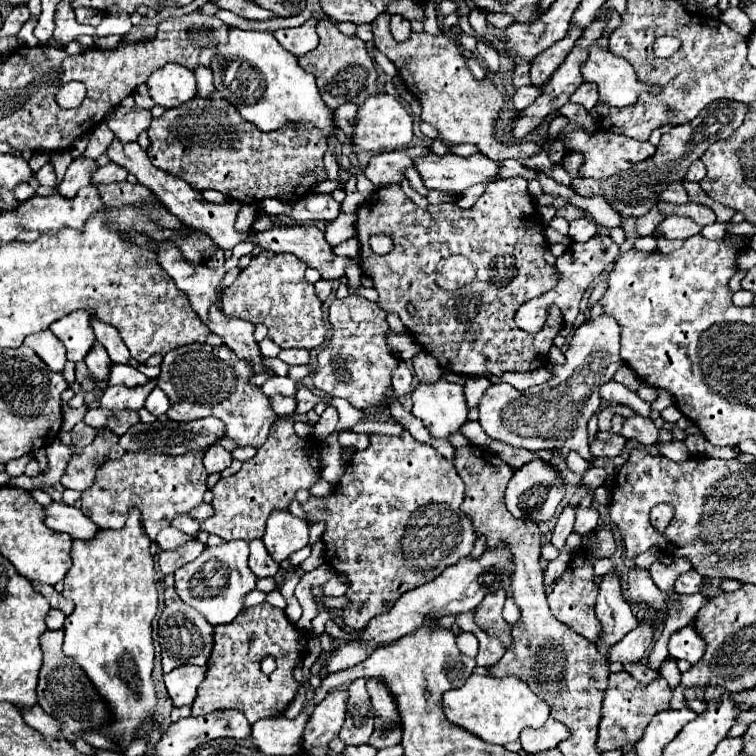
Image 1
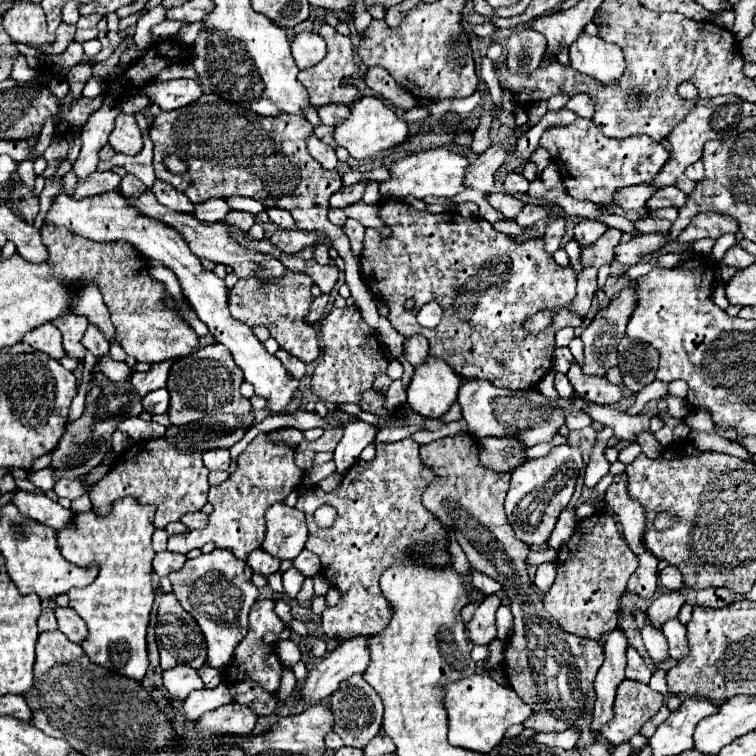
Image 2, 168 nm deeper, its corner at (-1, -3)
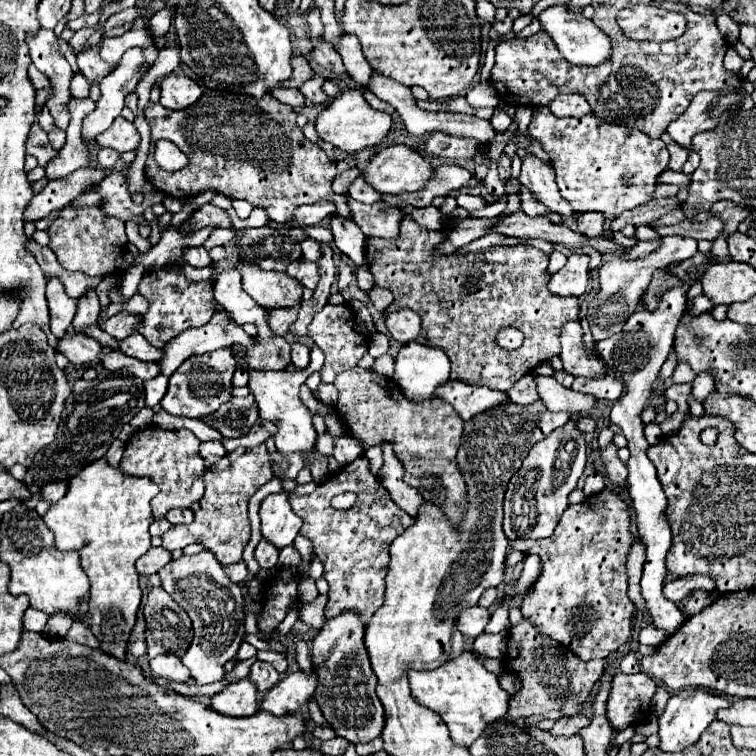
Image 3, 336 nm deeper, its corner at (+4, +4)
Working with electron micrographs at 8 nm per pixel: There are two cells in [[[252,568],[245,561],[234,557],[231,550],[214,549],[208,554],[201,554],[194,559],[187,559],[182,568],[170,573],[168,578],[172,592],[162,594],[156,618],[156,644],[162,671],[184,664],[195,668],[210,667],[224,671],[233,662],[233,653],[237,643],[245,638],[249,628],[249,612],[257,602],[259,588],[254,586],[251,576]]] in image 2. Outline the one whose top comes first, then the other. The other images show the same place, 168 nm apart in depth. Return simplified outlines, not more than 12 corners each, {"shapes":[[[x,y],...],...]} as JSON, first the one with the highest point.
{"shapes":[[[214,549],[168,575],[224,671],[259,597],[252,568]],[[174,593],[158,605],[155,636],[162,671],[204,666],[200,626]]]}

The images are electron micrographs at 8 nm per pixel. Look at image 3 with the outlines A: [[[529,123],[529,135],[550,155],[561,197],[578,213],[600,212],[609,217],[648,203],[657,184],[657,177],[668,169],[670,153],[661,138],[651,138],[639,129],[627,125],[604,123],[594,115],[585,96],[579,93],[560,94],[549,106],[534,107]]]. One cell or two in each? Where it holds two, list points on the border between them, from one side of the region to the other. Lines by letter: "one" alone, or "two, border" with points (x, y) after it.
A: two, border (548, 106), (556, 116), (580, 117), (591, 112)

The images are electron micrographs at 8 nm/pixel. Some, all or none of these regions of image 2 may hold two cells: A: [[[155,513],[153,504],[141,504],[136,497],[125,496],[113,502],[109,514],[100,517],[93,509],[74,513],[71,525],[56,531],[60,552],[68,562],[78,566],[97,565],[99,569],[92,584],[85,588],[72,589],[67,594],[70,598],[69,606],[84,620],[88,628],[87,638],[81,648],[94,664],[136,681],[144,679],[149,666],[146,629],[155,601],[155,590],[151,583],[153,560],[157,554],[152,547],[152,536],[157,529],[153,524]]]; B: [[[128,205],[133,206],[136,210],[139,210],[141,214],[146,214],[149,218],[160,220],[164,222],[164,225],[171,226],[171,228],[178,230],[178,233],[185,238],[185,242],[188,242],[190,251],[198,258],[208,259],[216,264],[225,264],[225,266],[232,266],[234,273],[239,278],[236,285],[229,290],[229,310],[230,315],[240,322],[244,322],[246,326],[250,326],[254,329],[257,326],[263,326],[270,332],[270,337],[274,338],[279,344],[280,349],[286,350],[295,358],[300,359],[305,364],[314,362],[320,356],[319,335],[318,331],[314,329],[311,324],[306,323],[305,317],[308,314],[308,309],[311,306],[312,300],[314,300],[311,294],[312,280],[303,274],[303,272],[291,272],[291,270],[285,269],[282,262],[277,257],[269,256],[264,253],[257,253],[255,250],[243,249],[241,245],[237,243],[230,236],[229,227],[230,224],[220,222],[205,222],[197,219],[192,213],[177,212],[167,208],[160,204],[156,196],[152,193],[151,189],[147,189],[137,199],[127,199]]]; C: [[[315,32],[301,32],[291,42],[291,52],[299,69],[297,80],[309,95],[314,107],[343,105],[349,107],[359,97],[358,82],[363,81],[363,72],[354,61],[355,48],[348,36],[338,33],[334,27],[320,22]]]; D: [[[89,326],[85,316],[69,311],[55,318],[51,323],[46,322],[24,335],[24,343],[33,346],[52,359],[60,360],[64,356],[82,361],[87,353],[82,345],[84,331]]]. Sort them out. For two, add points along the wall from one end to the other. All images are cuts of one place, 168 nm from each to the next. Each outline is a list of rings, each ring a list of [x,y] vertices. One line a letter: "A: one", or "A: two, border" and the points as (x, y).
A: one
B: two, border (285, 269), (283, 274), (273, 281), (263, 282), (255, 276), (239, 279)
C: two, border (316, 31), (325, 41), (326, 53), (314, 65), (299, 69)
D: two, border (50, 323), (60, 332), (62, 347), (67, 355)

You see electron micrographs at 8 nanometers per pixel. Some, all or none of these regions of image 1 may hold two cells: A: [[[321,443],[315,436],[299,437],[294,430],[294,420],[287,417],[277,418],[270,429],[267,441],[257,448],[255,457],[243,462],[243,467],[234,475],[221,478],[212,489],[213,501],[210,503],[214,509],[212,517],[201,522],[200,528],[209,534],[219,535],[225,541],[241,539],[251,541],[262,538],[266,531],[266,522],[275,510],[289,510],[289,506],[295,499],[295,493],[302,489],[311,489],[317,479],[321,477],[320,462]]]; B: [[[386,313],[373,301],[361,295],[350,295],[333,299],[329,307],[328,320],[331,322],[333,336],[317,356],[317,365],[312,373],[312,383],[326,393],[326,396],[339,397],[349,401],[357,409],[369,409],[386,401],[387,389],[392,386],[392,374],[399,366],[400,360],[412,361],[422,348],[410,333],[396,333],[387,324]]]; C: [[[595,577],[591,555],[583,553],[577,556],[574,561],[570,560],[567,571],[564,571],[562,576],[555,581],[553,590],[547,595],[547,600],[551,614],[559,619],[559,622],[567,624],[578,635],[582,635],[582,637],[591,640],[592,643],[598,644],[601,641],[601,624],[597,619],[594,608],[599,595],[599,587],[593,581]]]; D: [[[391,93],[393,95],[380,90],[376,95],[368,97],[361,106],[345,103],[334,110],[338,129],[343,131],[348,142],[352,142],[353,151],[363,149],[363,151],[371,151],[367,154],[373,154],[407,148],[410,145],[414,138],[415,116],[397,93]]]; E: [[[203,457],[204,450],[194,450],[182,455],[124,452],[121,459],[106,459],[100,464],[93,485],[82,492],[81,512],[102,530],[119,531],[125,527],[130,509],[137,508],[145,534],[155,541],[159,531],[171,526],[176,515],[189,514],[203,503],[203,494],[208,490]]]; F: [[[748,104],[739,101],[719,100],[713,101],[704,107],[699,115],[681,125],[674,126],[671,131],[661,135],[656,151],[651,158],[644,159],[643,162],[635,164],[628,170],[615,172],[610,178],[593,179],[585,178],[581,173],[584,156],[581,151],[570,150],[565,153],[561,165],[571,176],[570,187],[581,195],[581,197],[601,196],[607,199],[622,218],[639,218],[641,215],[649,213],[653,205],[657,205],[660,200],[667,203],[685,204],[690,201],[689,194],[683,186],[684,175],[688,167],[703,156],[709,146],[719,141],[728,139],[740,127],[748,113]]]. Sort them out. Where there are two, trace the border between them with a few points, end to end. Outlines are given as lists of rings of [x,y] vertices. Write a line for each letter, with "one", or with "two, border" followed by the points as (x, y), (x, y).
A: one
B: two, border (391, 331), (386, 336), (386, 343), (400, 359)
C: one
D: two, border (358, 106), (355, 114), (355, 126), (351, 132), (352, 141)
E: one
F: two, border (681, 182), (671, 182), (658, 195), (659, 200)

